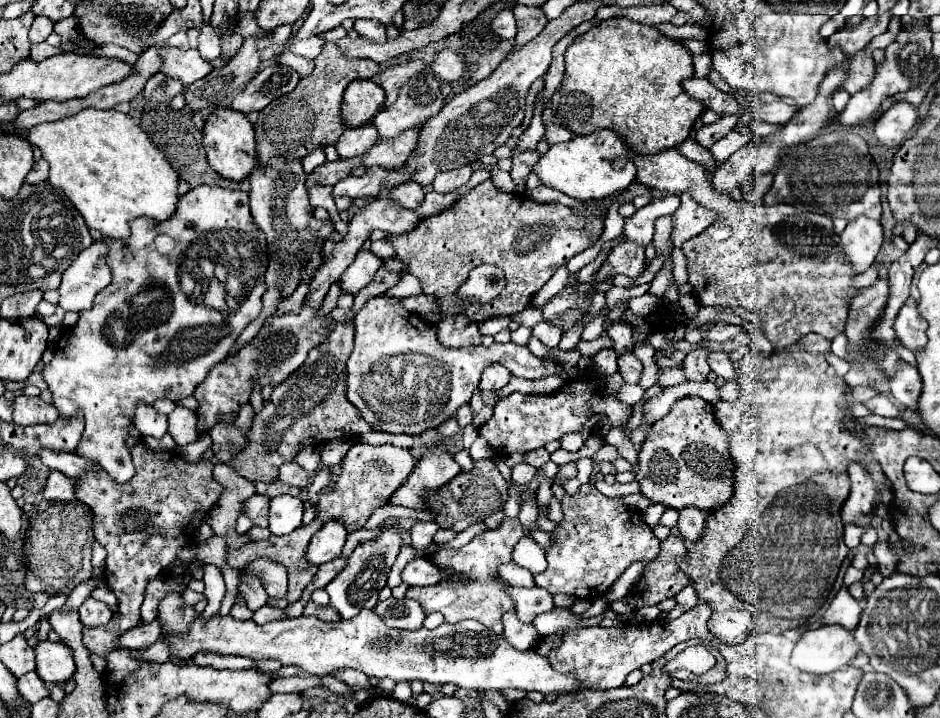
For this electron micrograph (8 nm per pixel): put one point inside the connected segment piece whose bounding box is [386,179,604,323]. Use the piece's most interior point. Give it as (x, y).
(529, 240)

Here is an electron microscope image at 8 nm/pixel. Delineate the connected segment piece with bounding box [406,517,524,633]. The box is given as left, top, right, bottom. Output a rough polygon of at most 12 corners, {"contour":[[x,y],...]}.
{"contour":[[518,519],[428,561],[464,575],[410,587],[424,613],[476,619],[502,633],[516,605],[498,567],[524,537]]}

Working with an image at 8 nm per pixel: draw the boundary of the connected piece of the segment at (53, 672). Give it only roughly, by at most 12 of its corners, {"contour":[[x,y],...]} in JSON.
{"contour":[[42,641],[36,673],[44,681],[64,683],[76,665],[68,645]]}

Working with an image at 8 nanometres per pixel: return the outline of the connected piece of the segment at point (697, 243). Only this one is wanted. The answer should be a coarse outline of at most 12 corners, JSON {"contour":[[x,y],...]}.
{"contour":[[674,147],[636,181],[718,213],[682,245],[702,307],[776,349],[844,331],[856,273],[832,217],[736,203]]}

